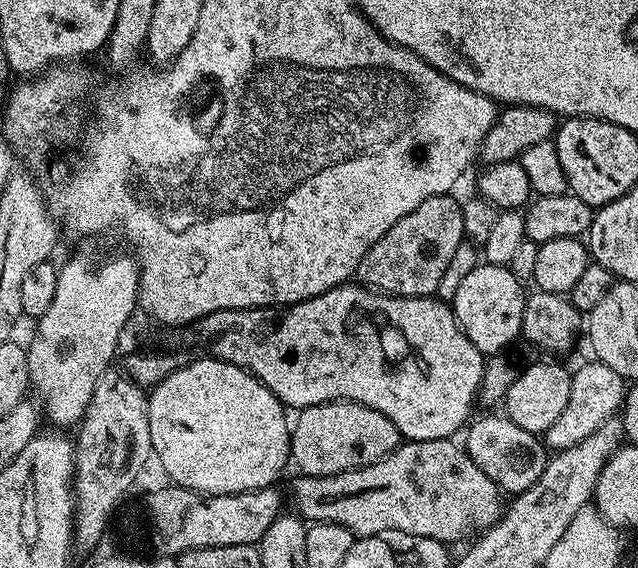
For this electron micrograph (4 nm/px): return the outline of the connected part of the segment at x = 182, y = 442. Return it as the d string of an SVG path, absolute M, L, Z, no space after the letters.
M192 358L185 366L169 373L169 377L165 377L165 381L150 388L147 412L149 413L149 437L151 438L152 452L161 459L161 465L166 470L170 482L176 487L189 487L193 491L204 491L207 495L228 495L229 493L241 493L272 486L276 482L275 478L282 473L283 466L288 466L291 457L291 427L289 426L288 412L279 398L256 375L246 371L244 367L226 363L224 359L206 358Z

